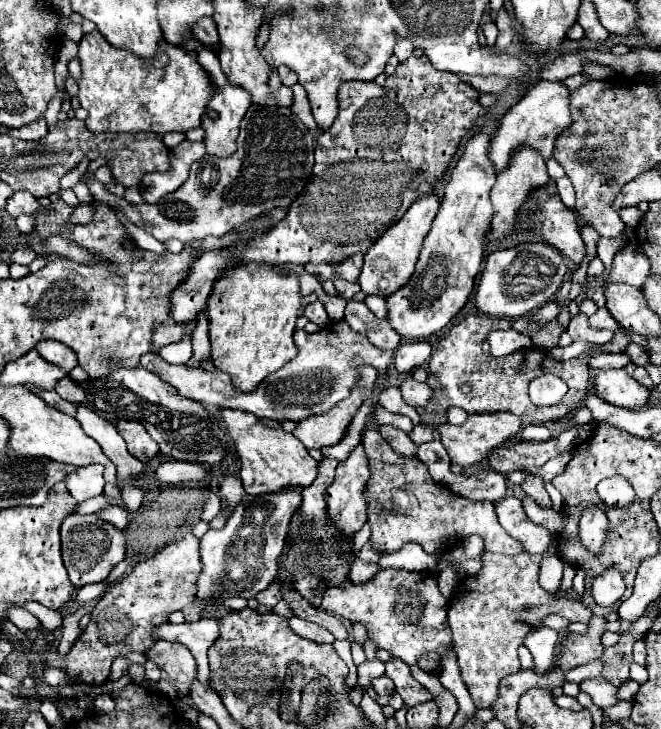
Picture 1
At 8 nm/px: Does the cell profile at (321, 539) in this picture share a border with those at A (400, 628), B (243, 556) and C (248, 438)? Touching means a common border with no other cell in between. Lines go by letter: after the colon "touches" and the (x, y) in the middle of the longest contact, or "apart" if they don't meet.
A: touches (339, 584)
B: touches (288, 528)
C: touches (315, 477)

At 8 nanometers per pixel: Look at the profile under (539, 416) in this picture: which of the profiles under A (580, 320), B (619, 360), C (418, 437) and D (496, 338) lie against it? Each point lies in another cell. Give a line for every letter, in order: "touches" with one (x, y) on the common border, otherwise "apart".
A: touches (607, 341)
B: touches (601, 352)
C: touches (500, 411)
D: touches (511, 353)

